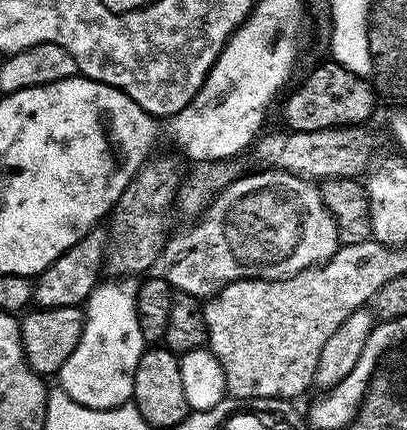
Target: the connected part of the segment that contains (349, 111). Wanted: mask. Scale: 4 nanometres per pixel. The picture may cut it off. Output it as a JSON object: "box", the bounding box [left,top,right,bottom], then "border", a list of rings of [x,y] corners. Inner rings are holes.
{"box":[282,62,378,132],"border":[[[326,62],[316,67],[285,100],[282,120],[291,132],[312,132],[342,126],[360,126],[373,114],[378,96],[369,79]]]}

